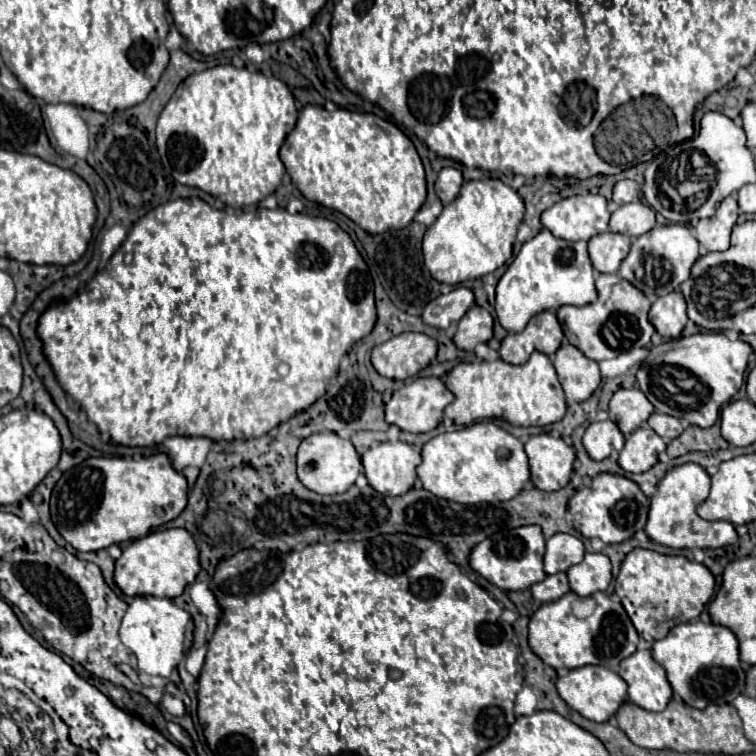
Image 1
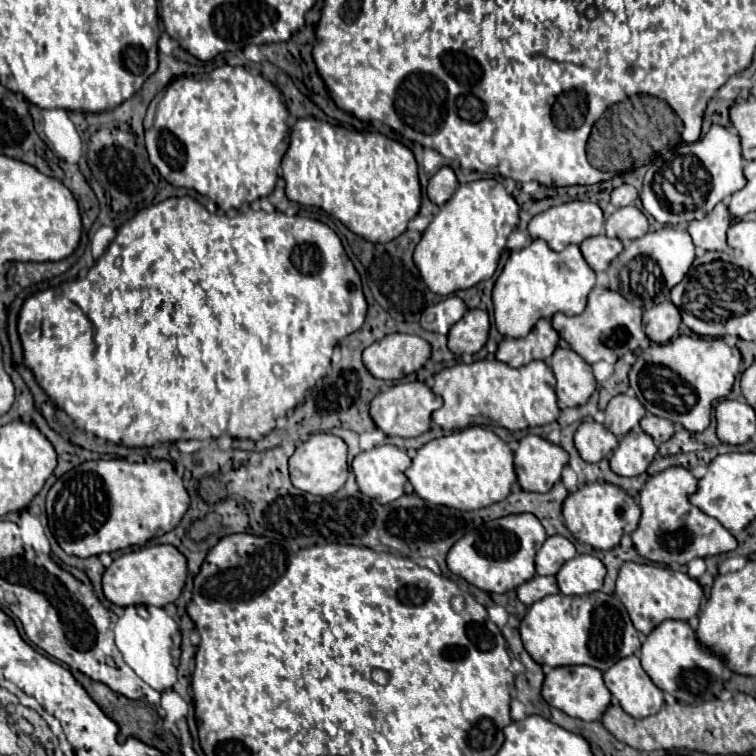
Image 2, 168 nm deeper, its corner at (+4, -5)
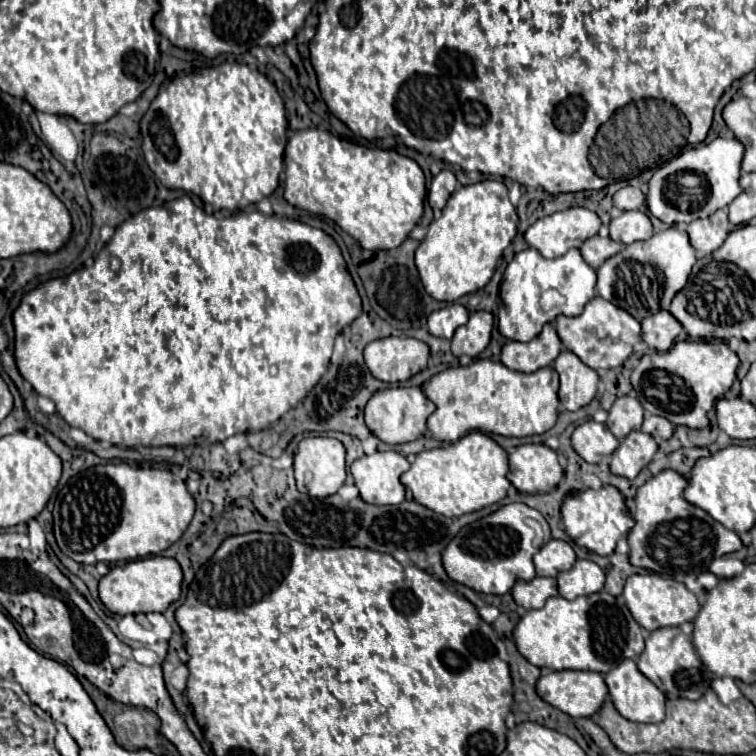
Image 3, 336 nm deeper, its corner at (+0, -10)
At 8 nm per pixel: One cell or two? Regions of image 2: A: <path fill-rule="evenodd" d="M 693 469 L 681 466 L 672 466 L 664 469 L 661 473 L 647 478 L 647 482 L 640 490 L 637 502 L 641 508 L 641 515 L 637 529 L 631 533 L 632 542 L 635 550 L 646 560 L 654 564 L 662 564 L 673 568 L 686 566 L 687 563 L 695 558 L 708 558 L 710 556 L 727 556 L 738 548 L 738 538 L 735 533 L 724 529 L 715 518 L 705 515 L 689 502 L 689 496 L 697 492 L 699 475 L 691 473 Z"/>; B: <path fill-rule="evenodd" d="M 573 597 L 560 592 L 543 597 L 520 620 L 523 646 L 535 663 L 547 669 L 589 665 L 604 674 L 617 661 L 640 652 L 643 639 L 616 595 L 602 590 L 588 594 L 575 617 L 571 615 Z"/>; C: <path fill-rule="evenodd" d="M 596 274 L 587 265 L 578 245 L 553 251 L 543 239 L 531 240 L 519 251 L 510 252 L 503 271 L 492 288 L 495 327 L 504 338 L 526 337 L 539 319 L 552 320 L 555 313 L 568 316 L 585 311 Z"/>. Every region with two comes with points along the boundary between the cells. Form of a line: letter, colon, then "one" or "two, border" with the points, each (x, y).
A: one
B: one
C: one

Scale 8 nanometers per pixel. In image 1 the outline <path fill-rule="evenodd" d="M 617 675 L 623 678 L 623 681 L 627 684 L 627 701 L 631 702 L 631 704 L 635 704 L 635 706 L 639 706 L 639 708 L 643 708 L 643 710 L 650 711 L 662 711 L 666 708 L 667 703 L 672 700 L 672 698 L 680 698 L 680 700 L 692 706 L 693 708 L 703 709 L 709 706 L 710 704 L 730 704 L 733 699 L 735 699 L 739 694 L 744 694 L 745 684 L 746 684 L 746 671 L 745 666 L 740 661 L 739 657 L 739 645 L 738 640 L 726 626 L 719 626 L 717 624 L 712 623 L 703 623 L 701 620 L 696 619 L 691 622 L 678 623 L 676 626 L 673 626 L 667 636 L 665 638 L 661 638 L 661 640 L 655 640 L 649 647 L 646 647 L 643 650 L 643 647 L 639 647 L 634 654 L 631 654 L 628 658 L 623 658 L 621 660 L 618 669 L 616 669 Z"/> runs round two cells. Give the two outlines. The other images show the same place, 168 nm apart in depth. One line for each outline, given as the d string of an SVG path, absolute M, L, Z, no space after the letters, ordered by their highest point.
M699 619L678 623L649 649L653 660L664 668L675 697L693 708L730 704L739 694L744 694L745 666L740 661L738 640L726 626L703 623Z
M639 647L634 654L628 658L623 658L618 669L616 669L616 673L627 684L627 701L643 708L643 710L662 711L666 708L667 703L675 698L664 668L653 660L649 647L646 647L645 650L643 647Z

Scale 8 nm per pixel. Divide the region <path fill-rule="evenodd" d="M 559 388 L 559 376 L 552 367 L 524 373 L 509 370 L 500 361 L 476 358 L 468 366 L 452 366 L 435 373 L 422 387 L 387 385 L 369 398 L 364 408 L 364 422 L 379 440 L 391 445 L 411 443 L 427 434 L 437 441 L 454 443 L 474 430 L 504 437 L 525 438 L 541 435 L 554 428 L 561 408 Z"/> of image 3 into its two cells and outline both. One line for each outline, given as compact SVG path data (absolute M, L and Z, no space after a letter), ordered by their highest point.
M474 359L468 366L448 367L431 376L422 385L425 396L435 404L436 410L427 419L427 434L437 441L454 443L460 438L474 432L496 434L501 436L525 438L541 435L553 429L561 405L558 397L560 379L552 367L541 368L531 373L509 370L502 362L491 359Z
M387 385L367 402L364 408L364 422L369 431L386 444L411 443L427 435L427 419L436 407L423 393L422 387L399 387Z

